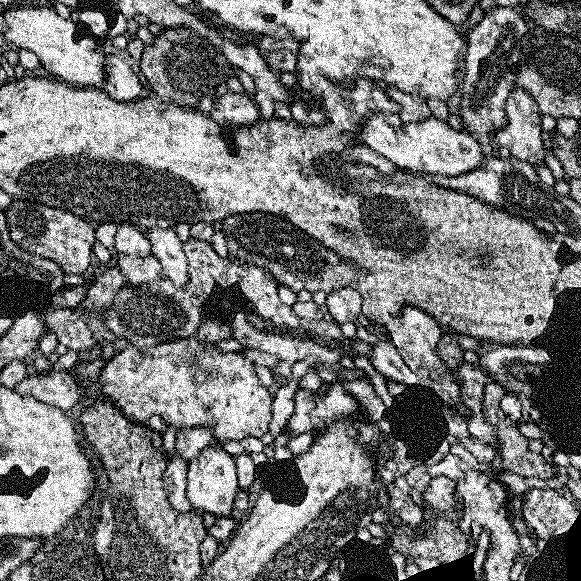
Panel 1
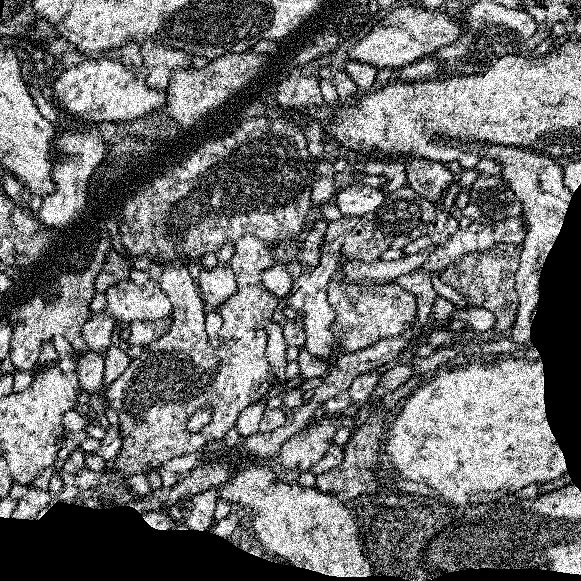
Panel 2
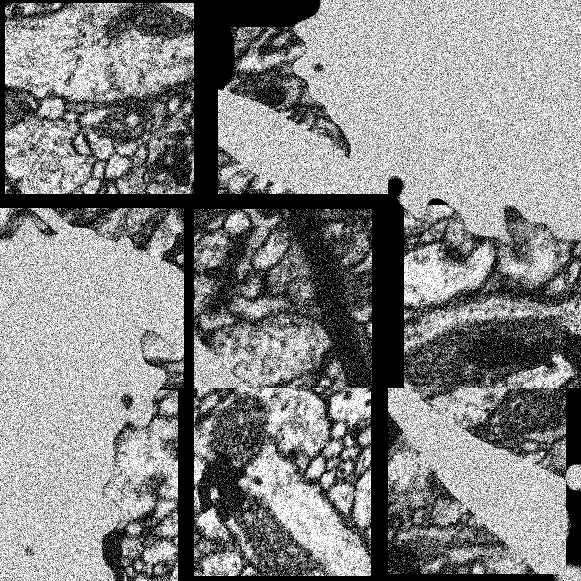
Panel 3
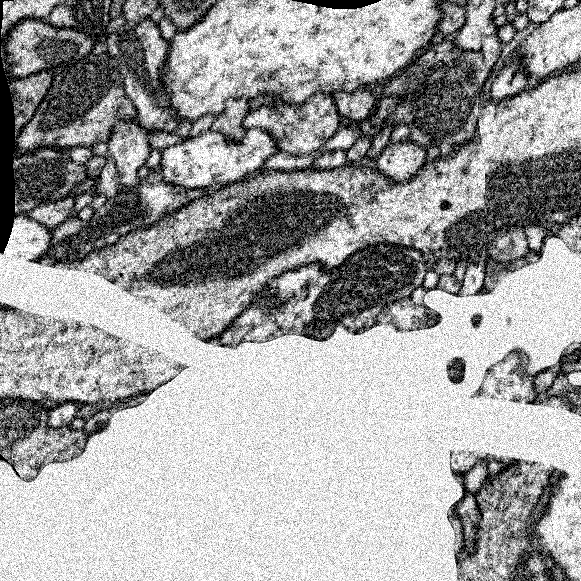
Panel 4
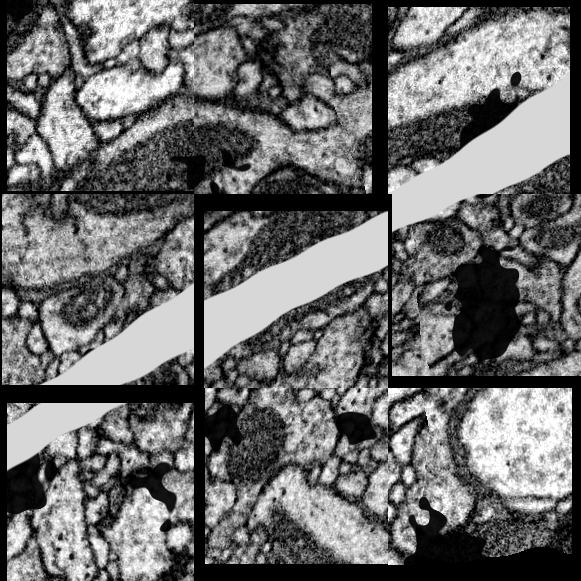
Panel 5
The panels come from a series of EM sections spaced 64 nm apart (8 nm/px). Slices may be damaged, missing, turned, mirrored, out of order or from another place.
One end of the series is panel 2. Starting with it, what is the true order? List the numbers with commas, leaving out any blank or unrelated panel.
2, 5, 3, 4, 1

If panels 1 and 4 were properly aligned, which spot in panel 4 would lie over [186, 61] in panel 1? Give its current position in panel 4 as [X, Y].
[451, 94]

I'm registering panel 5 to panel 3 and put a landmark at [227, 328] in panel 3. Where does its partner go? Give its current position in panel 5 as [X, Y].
[380, 382]

